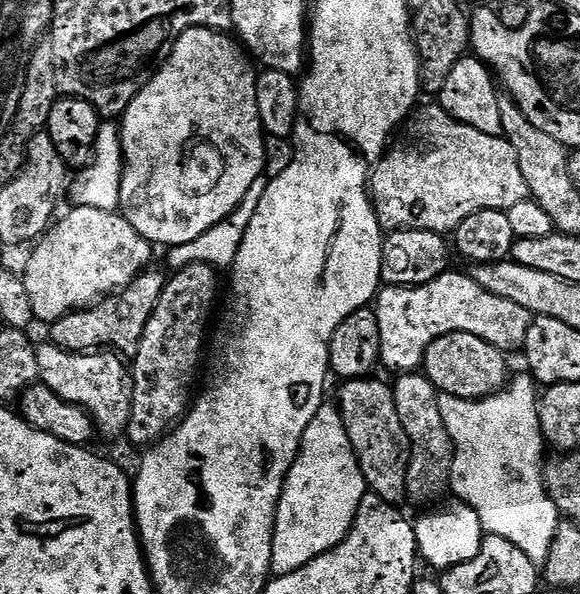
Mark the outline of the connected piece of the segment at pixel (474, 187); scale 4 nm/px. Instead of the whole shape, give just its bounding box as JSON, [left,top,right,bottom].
[379,107,530,235]

